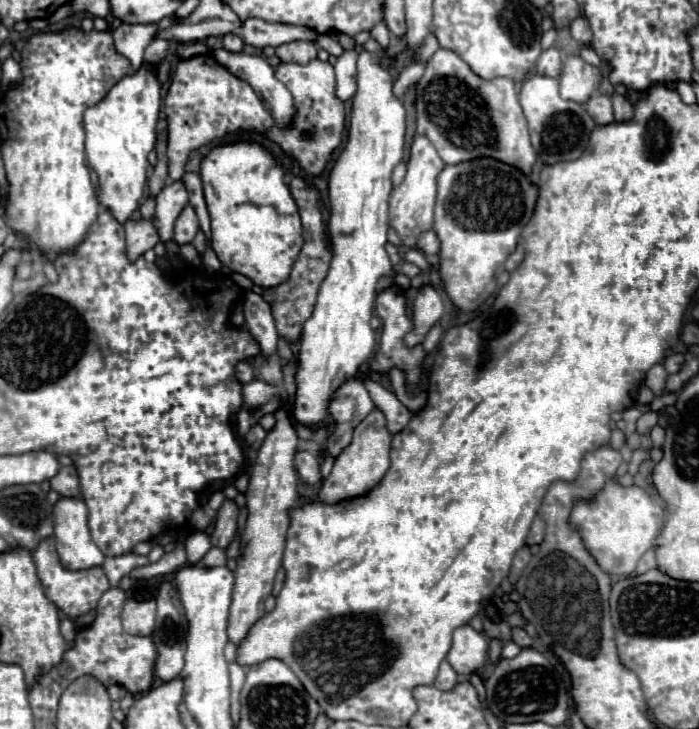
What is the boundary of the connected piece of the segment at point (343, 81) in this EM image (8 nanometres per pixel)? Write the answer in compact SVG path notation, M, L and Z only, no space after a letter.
M349 50L337 58L335 74L337 74L337 98L347 102L357 92L357 52Z

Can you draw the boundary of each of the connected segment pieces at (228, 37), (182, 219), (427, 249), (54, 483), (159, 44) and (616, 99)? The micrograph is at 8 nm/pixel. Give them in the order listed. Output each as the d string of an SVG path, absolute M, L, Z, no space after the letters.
M225 34L223 36L223 46L229 50L229 52L241 52L243 50L243 40L235 34Z
M187 204L187 206L183 208L183 212L179 214L177 222L175 222L175 236L173 236L173 240L175 240L177 244L187 244L187 242L191 242L191 240L195 238L197 230L199 230L197 214L195 214L193 206Z
M433 230L429 232L423 232L417 240L417 248L425 254L437 254L439 252L439 240L437 240L437 234Z
M63 466L59 474L51 480L51 488L59 492L61 496L71 496L71 498L81 498L79 490L79 476L73 466Z
M155 38L155 40L147 46L147 50L145 50L145 58L147 58L147 62L151 62L151 64L159 64L159 60L165 58L167 48L169 48L169 42L167 42L167 40L163 40L163 38Z
M613 94L611 96L611 102L613 102L613 110L615 110L615 120L617 122L623 122L623 120L629 120L633 116L633 104L621 96L621 94Z

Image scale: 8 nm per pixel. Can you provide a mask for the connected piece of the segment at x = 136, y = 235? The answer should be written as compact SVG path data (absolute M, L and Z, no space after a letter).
M127 220L125 224L125 234L127 234L127 256L135 260L141 256L145 250L153 248L159 242L159 234L155 228L153 220Z

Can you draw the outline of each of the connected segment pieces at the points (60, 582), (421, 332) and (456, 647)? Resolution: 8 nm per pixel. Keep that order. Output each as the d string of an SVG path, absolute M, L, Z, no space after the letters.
M53 536L39 542L39 546L33 550L33 560L35 560L37 576L39 576L39 580L41 580L43 588L45 588L47 598L59 610L63 610L65 616L69 616L69 618L77 618L77 616L87 614L89 610L93 610L99 604L99 598L103 596L103 592L107 592L111 588L103 568L91 568L91 570L85 570L85 572L67 572L61 566L59 558L57 558Z
M423 286L413 302L413 328L403 338L405 346L413 348L421 344L427 332L441 320L441 314L443 314L441 296L433 286Z
M469 624L455 628L453 646L447 654L447 662L457 674L473 674L485 664L487 640L481 632L473 630Z

